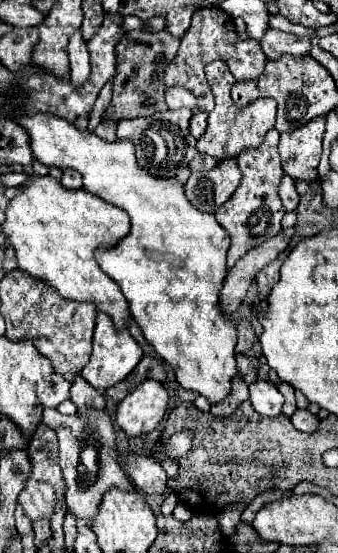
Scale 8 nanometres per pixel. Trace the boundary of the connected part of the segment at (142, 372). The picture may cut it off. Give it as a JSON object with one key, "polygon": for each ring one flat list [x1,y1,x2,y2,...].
{"polygon":[[144,356,140,360,140,364,134,368,134,372,124,380,120,382,118,386,112,386,110,390,106,390,108,398,112,398,114,402,120,402,126,394,130,394,142,380,148,380,148,378,154,378,158,382,164,382,166,380,166,368,164,368,164,362,154,358,154,356]]}

